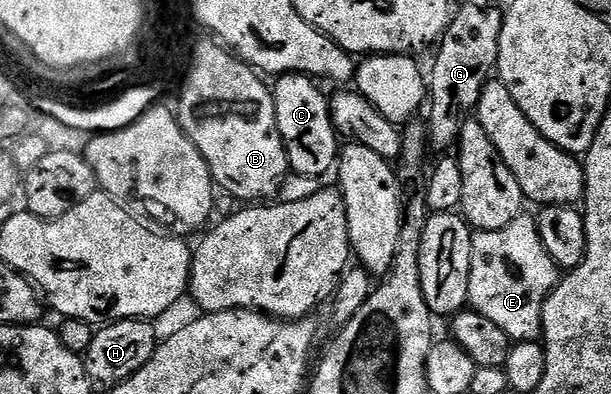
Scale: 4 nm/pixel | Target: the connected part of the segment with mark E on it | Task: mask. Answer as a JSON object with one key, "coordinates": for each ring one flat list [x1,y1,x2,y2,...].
{"coordinates":[[522,213,514,221,510,221,510,225,506,225,497,231,476,231,472,237,472,264,470,265,470,289,468,290,469,304,486,317,490,317,490,321,494,321,494,325,498,325,498,329,502,329,514,341,536,341,542,335,542,309,544,302,548,300,548,294,556,288,558,282,558,268,556,263,550,257,550,253,546,253,546,245,542,245,542,237,538,233,538,225,535,218,528,213]]}

